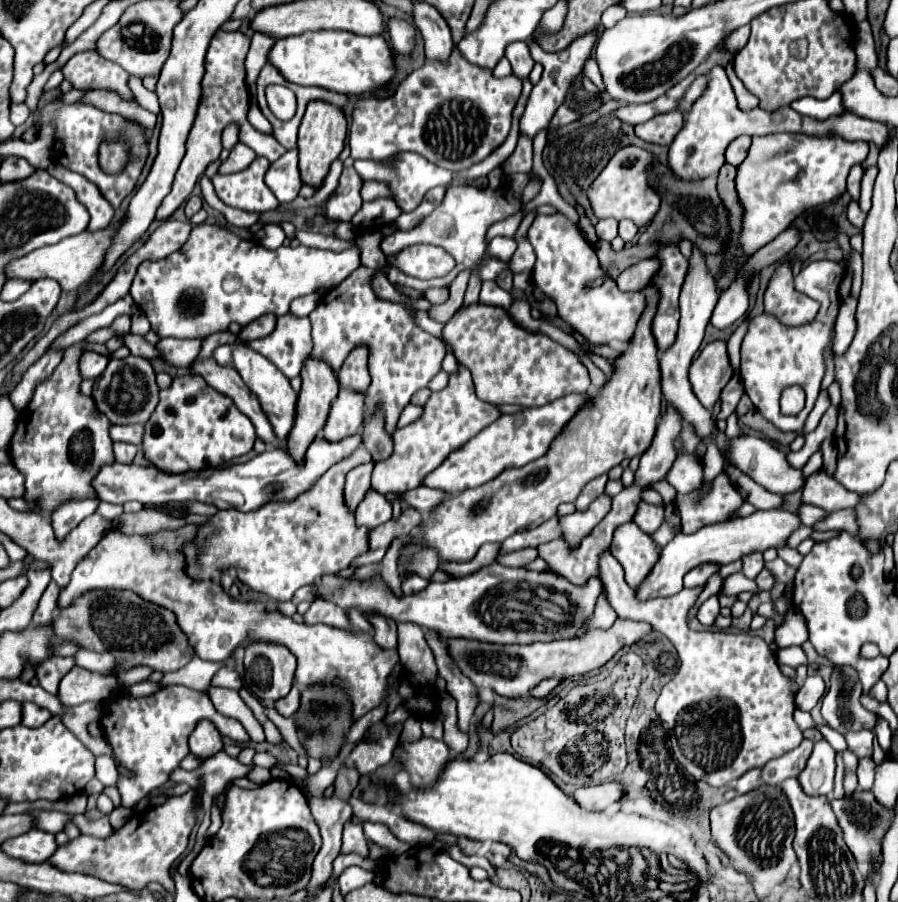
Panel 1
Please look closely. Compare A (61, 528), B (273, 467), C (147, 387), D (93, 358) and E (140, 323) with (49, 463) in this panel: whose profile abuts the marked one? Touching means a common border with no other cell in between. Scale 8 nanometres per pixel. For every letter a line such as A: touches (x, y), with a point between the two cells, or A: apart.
A: touches (70, 499)
B: touches (96, 475)
C: touches (100, 410)
D: touches (78, 365)
E: touches (130, 323)

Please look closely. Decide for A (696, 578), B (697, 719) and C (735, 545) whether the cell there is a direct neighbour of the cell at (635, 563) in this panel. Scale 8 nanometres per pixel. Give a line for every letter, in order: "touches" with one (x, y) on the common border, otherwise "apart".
A: apart
B: touches (623, 572)
C: touches (650, 571)

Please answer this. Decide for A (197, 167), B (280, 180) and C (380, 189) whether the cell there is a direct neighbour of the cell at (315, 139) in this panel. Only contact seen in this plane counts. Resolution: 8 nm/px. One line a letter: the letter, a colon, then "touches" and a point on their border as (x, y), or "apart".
A: touches (305, 110)
B: touches (298, 165)
C: apart

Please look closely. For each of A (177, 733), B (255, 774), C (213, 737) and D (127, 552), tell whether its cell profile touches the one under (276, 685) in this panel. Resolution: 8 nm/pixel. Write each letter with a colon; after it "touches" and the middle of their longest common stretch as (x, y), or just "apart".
A: apart
B: apart
C: apart
D: touches (281, 647)

